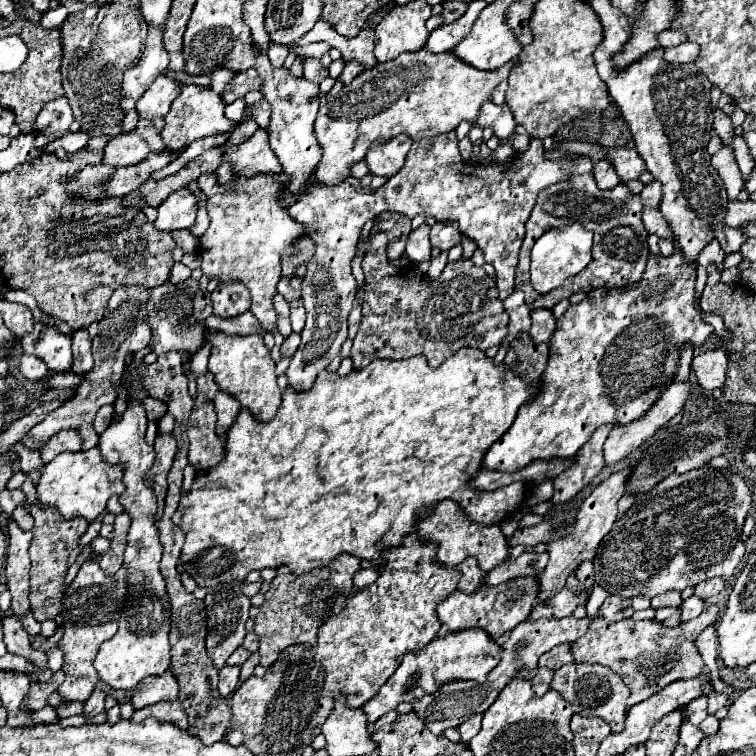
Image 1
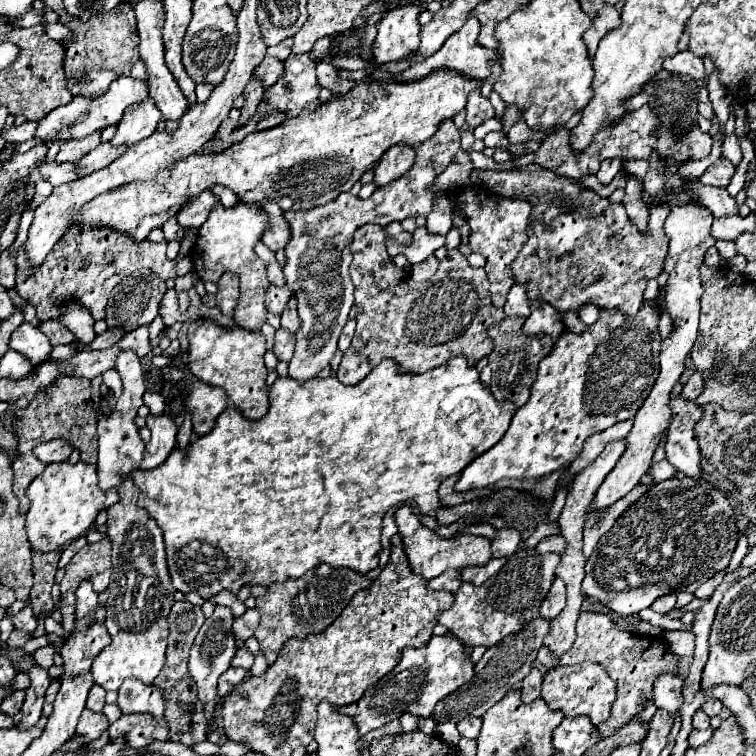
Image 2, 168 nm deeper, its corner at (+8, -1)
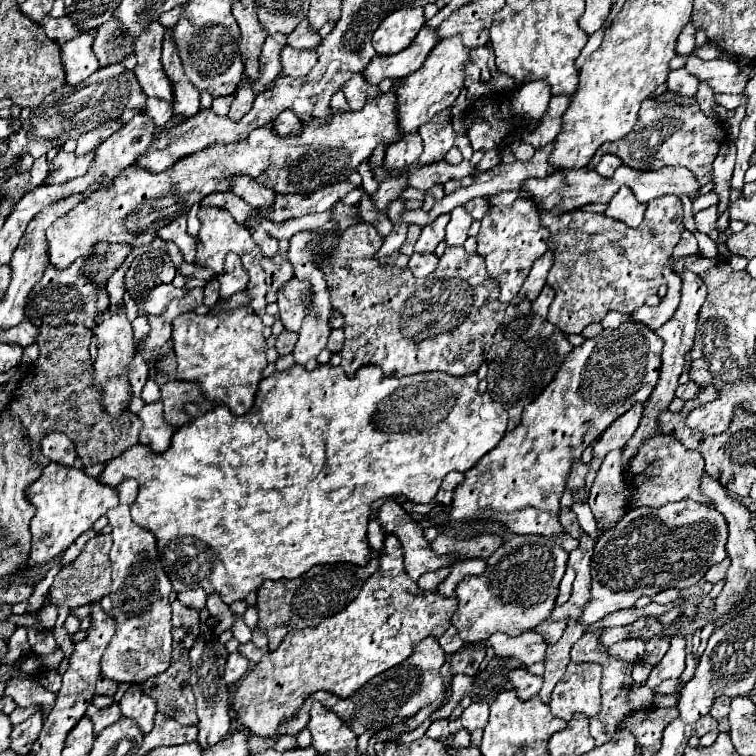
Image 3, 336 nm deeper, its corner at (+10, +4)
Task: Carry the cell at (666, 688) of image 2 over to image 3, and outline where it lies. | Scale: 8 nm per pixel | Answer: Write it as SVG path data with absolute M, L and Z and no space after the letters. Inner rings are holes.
M674 635L668 653L652 669L652 673L650 673L648 681L646 681L646 687L656 687L656 685L660 685L666 679L676 679L678 675L682 675L682 671L684 671L684 659L686 659L684 647L686 647L684 637L682 635Z

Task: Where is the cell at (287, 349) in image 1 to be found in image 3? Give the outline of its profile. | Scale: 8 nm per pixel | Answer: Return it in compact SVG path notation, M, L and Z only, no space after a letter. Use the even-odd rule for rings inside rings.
M284 329L284 331L278 335L278 339L276 339L276 351L278 351L278 355L288 355L288 353L292 353L296 341L298 341L298 335Z

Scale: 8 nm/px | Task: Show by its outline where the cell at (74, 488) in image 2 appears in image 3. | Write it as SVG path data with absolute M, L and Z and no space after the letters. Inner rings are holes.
M48 463L40 479L36 479L34 485L28 487L28 499L36 507L36 515L30 521L32 549L28 565L42 565L58 557L84 531L88 531L98 517L102 517L108 509L118 505L118 493L114 487L104 485L94 477L88 477L82 469L58 463Z

